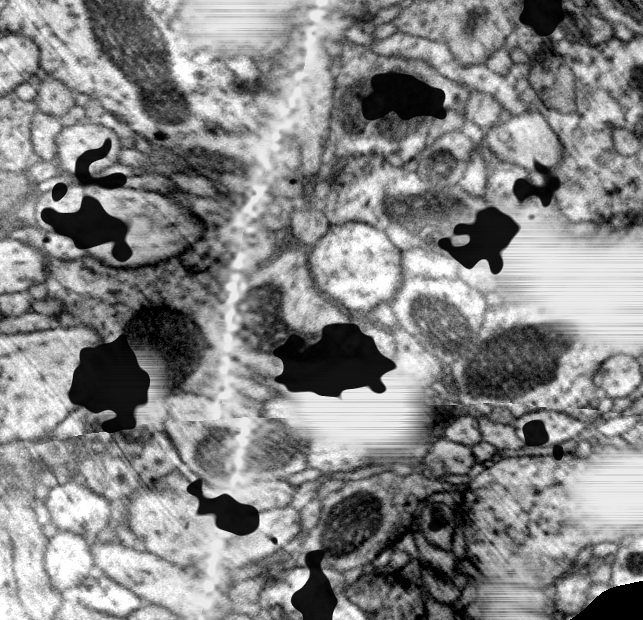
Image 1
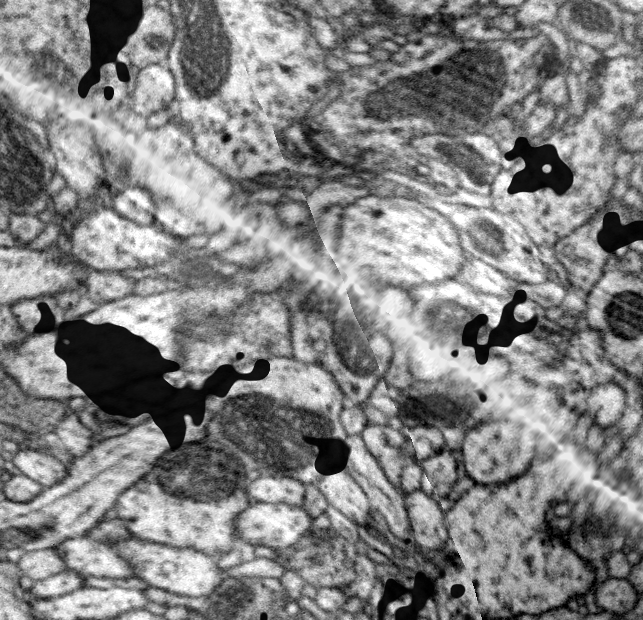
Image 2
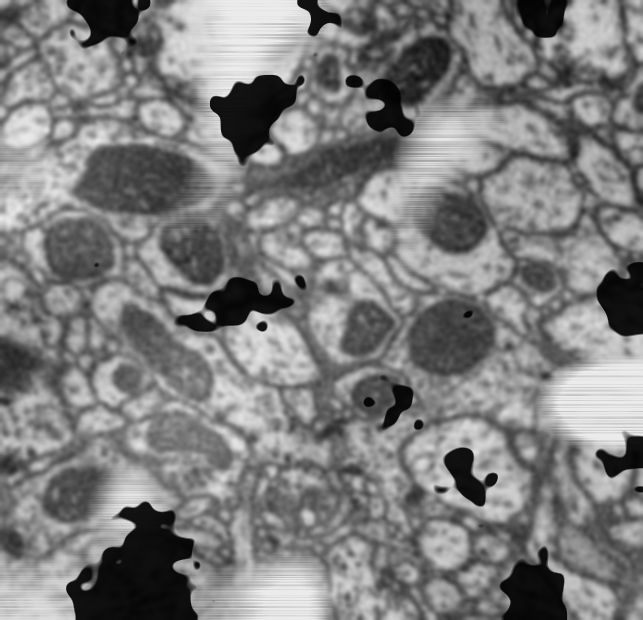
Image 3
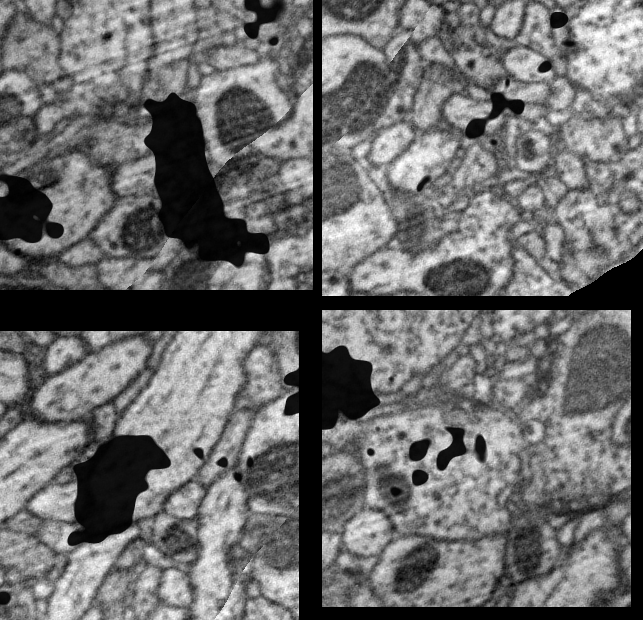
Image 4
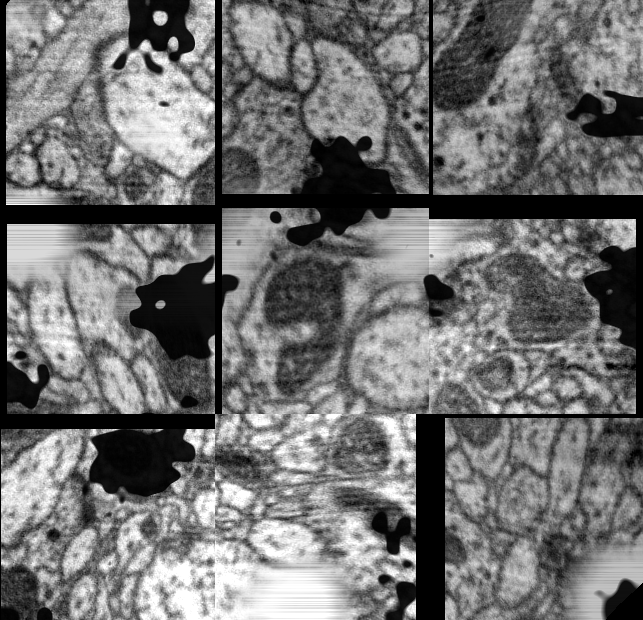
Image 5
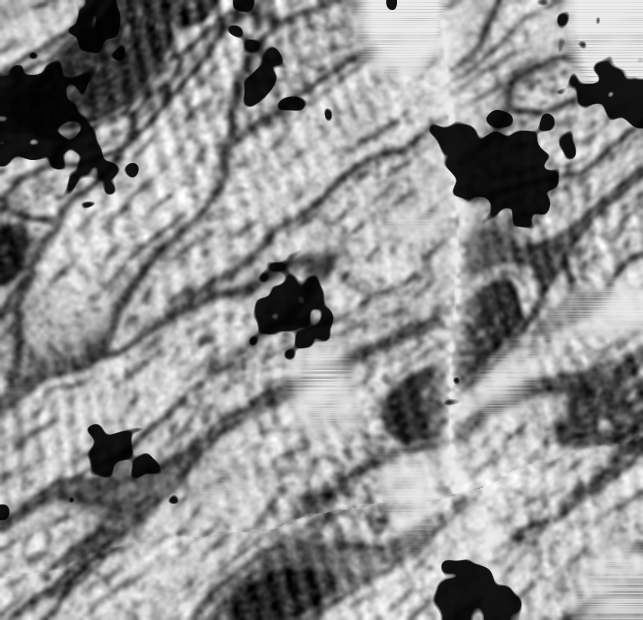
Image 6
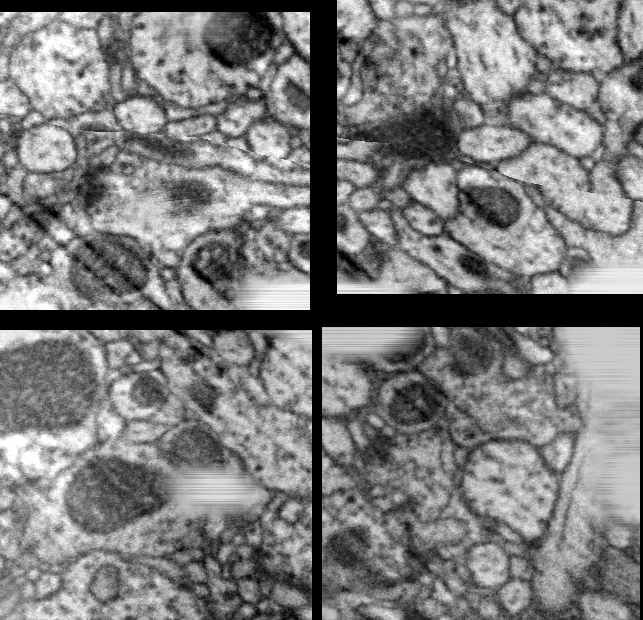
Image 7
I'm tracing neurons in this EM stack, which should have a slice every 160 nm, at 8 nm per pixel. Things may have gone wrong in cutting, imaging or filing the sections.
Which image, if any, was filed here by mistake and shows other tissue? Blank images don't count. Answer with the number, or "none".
6

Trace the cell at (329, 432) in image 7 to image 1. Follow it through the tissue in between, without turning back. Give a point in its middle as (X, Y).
(307, 226)

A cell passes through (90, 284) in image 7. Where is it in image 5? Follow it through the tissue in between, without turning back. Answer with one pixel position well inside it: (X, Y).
(471, 498)

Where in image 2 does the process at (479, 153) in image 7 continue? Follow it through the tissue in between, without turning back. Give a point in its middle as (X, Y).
(276, 489)

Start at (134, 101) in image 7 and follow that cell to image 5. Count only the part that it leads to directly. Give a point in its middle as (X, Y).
(283, 540)

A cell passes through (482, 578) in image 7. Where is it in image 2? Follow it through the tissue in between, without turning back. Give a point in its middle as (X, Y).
(153, 87)

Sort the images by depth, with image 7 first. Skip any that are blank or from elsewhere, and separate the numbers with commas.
7, 3, 1, 5, 2, 4

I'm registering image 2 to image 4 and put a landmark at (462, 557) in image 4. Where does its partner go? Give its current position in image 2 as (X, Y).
(209, 171)

